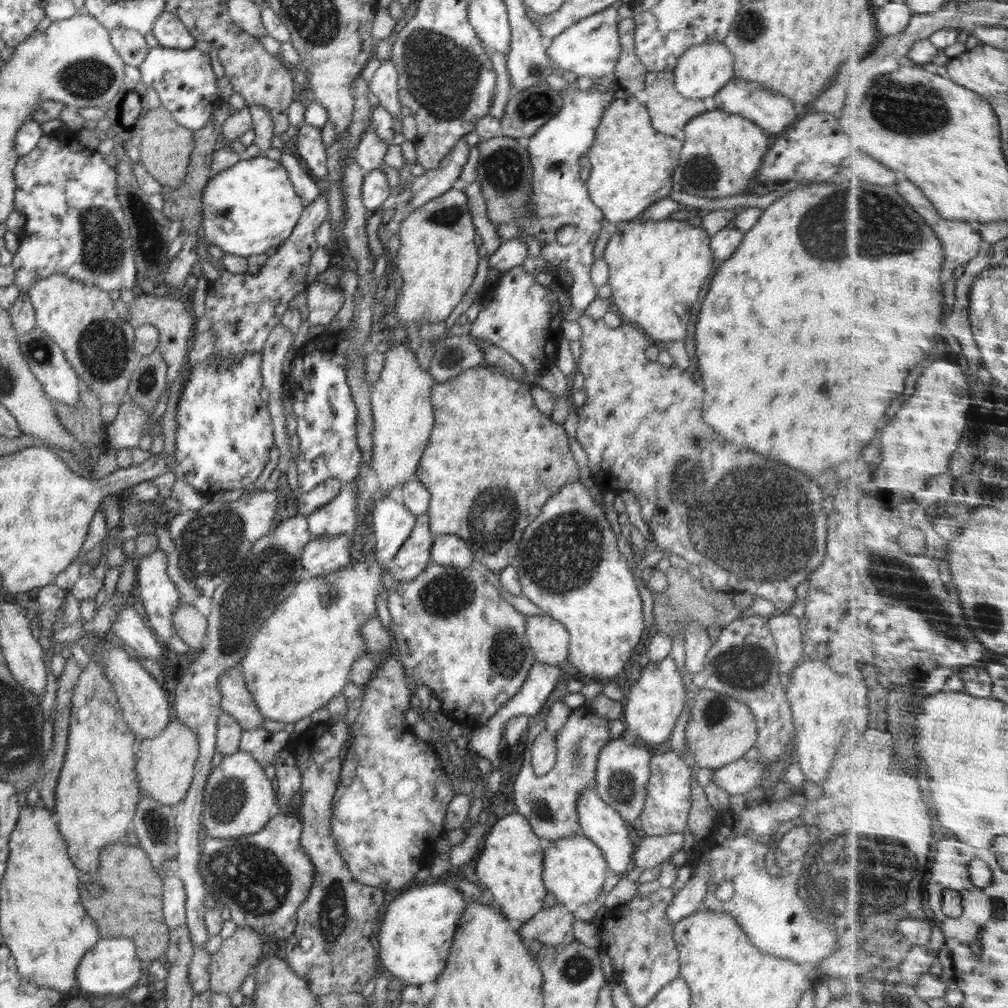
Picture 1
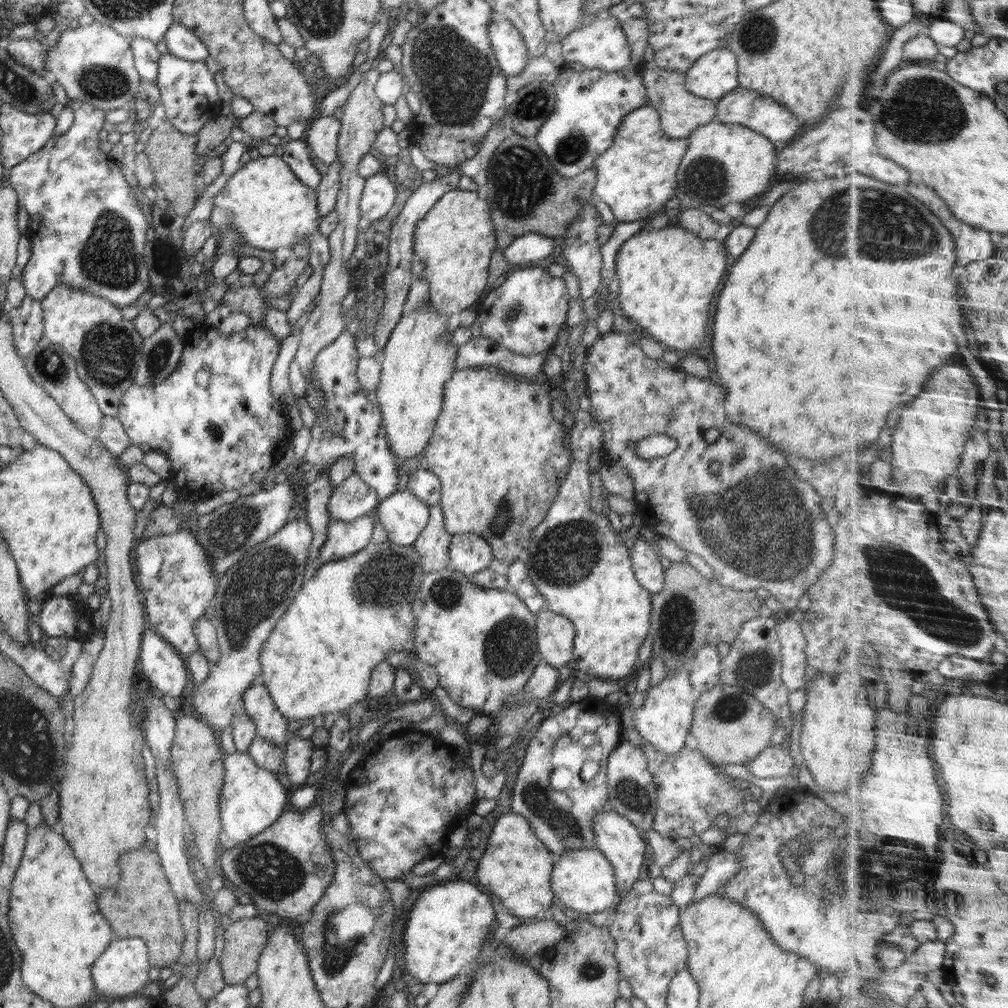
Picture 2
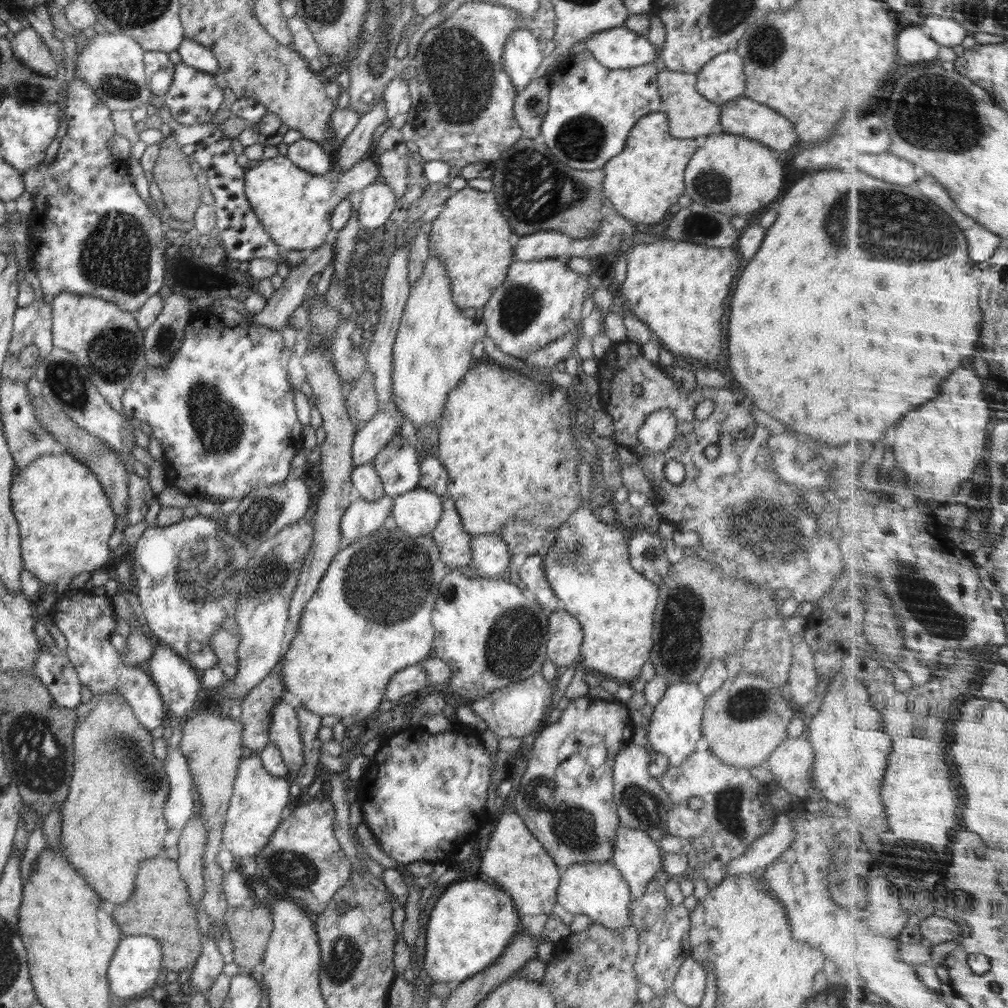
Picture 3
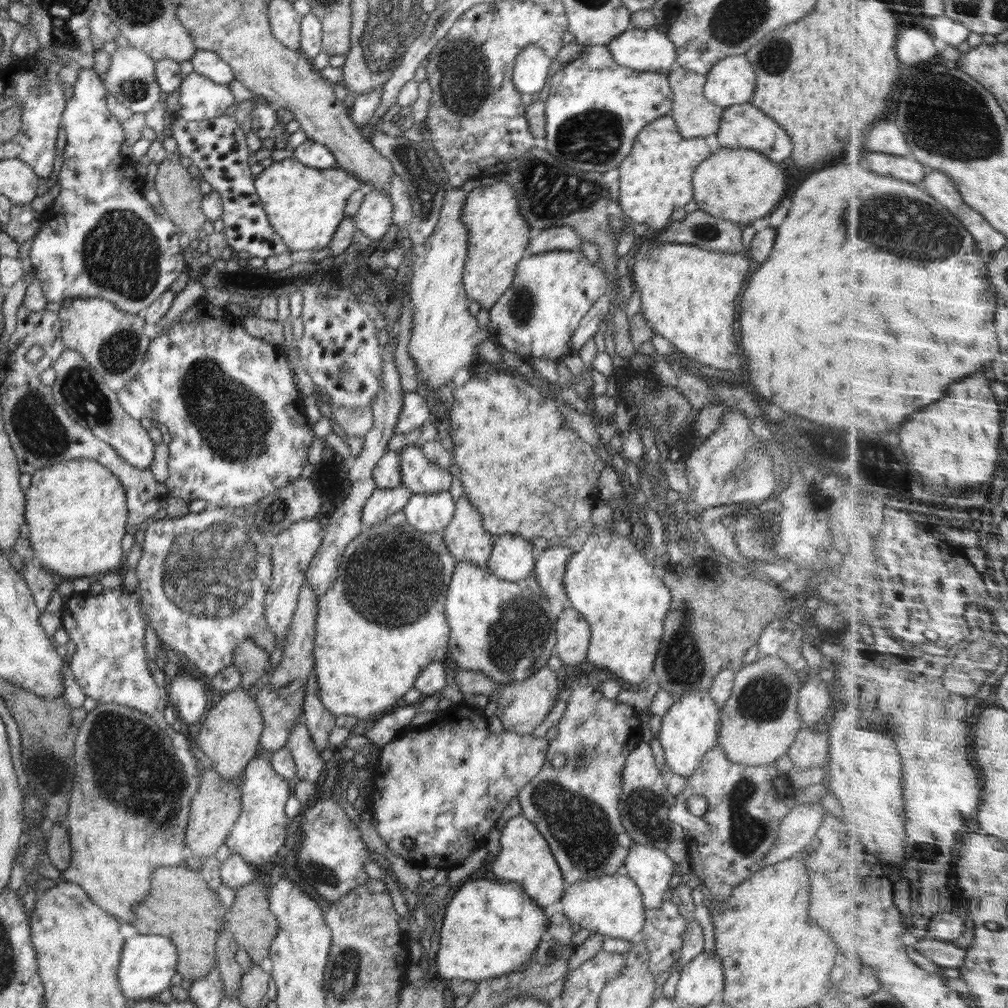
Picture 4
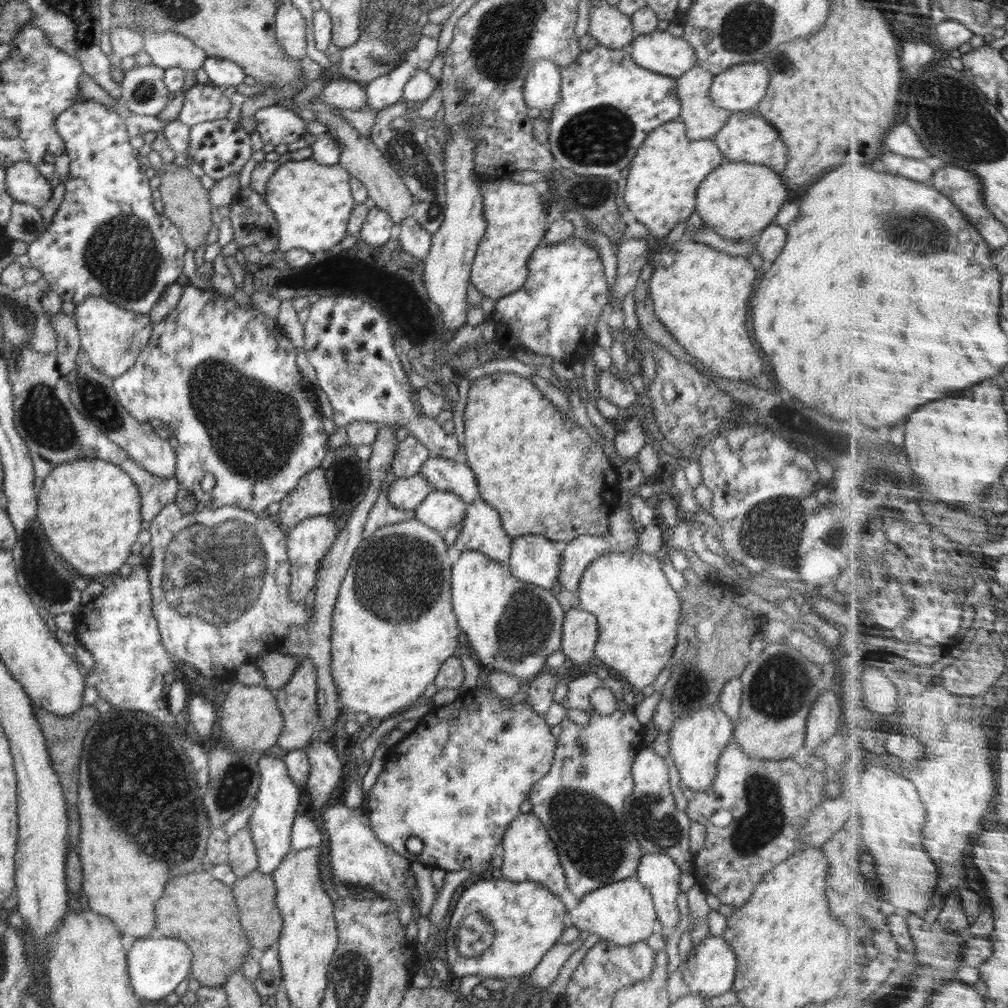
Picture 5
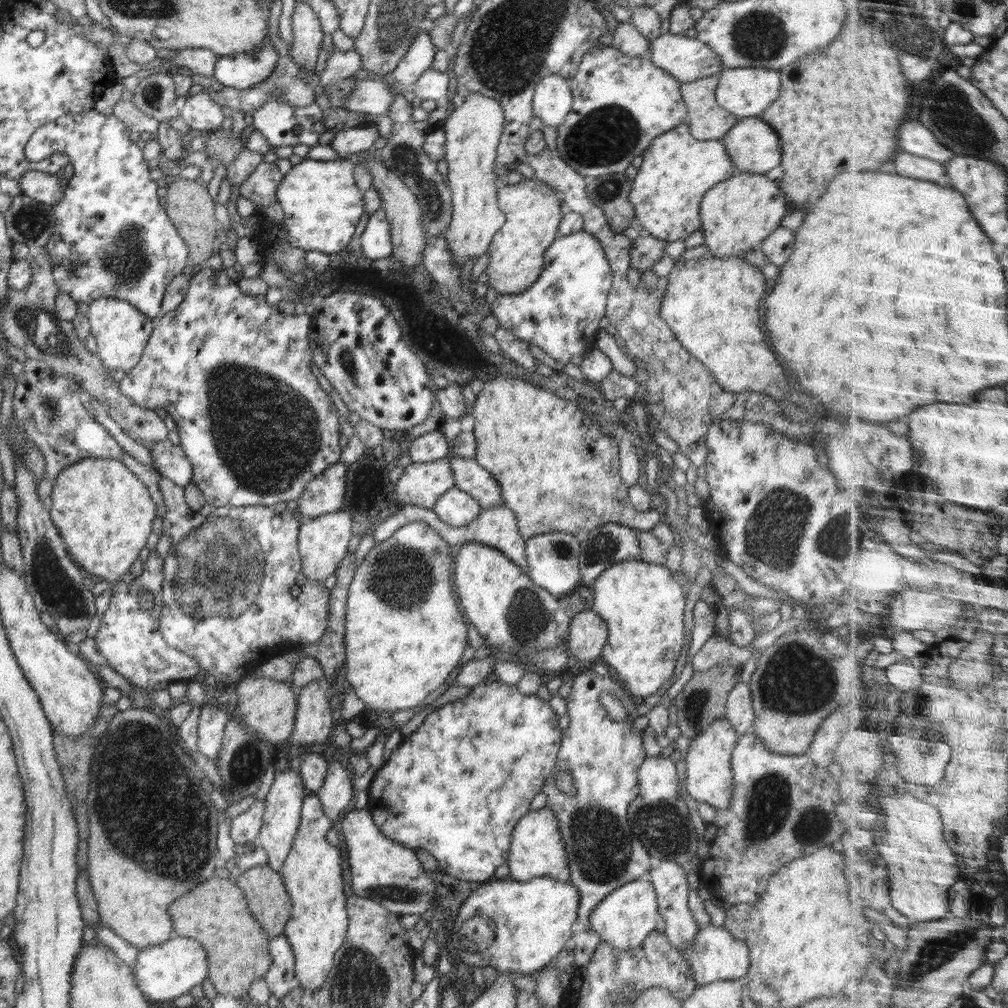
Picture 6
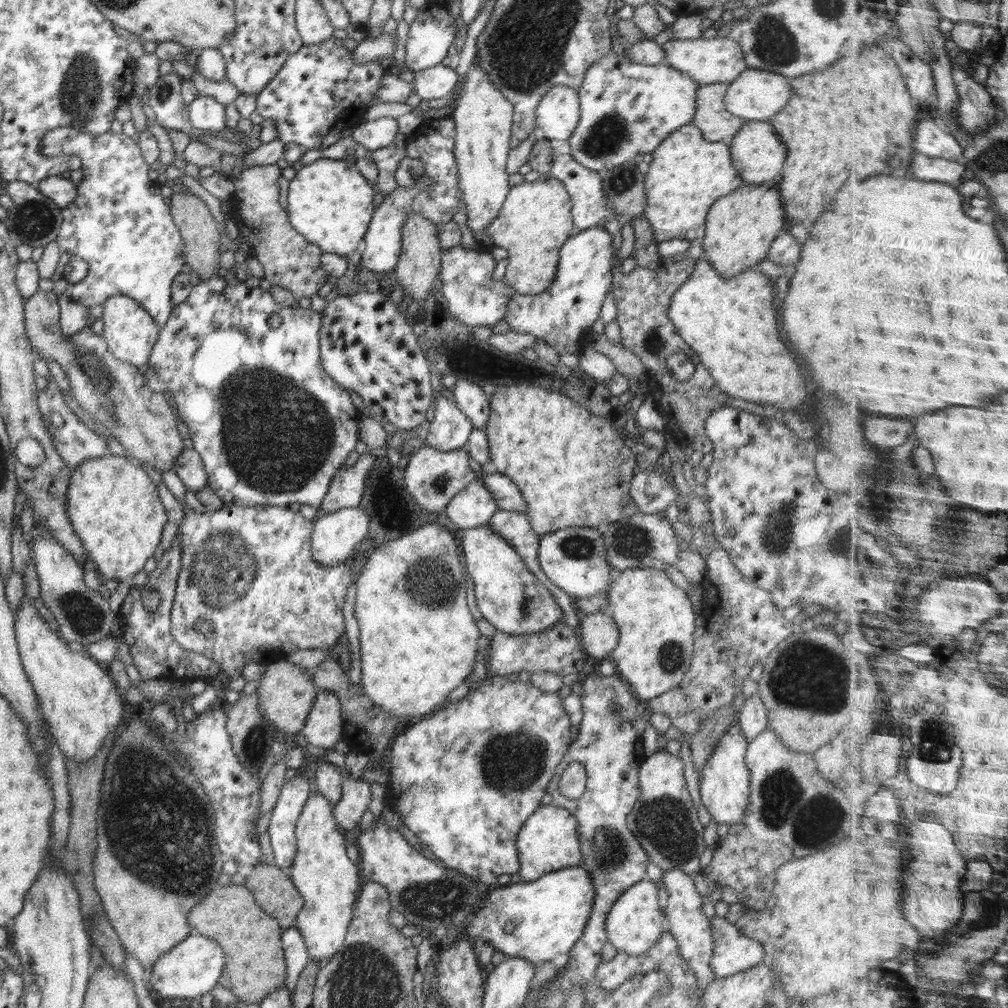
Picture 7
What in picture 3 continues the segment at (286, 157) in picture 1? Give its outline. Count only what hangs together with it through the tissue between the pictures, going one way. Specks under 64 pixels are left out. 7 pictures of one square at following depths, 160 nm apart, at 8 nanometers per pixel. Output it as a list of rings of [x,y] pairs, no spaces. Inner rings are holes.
[[[302,137],[286,148],[286,156],[308,175],[326,175],[334,165],[333,153],[324,145]]]

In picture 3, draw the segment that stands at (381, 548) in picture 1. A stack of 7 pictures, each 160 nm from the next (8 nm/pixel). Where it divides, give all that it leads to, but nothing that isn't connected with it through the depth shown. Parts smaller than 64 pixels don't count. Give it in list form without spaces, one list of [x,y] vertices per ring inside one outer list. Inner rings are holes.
[[[414,489],[393,497],[391,516],[398,529],[418,537],[430,535],[442,518],[444,497],[424,489]]]

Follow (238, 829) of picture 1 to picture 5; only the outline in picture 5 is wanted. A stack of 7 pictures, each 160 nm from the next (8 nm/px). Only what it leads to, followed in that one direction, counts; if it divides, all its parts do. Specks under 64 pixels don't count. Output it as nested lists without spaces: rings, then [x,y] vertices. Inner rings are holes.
[[[271,752],[257,755],[259,766],[259,785],[256,791],[258,805],[252,810],[247,827],[249,828],[258,855],[258,870],[272,874],[284,857],[291,852],[291,832],[295,814],[306,798],[304,790],[288,774],[286,763],[281,754]]]

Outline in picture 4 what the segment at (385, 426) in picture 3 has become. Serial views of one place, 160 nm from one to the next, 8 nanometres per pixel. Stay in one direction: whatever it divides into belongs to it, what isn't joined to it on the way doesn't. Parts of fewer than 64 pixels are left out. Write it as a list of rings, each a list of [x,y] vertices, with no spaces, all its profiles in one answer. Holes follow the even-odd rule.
[[[422,390],[403,392],[403,405],[395,424],[395,434],[408,434],[433,419],[432,410],[425,401]]]

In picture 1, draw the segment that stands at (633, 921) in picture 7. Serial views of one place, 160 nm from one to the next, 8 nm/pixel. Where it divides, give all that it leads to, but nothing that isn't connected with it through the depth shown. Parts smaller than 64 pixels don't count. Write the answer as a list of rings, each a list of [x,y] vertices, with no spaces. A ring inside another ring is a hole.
[[[572,835],[544,844],[543,883],[558,902],[573,909],[602,900],[602,886],[611,873],[603,852],[594,842],[582,835]]]

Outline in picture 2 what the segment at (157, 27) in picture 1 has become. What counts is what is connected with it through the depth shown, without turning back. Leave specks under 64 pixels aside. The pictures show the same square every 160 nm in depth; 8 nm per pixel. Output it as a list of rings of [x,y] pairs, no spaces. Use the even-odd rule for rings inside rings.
[[[173,22],[166,31],[166,47],[172,56],[190,62],[206,62],[208,48],[185,26]]]

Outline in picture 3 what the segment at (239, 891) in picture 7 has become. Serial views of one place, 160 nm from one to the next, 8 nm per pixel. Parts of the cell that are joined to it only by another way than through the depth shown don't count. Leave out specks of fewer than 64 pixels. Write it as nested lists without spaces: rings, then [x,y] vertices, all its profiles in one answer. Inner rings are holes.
[[[163,855],[142,860],[135,889],[123,905],[115,905],[112,916],[126,936],[153,936],[162,949],[164,970],[180,972],[192,969],[202,950],[197,910],[198,907],[191,904],[191,896],[186,882],[180,876],[177,862]]]

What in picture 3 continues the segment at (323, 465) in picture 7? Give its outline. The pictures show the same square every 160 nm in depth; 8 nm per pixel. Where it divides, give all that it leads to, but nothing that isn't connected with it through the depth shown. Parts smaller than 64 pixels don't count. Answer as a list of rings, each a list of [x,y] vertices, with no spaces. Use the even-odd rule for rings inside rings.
[[[349,197],[342,199],[335,207],[336,210],[334,209],[333,211],[336,216],[332,216],[332,220],[334,220],[332,224],[338,226],[338,228],[332,228],[332,231],[327,234],[328,241],[320,248],[308,254],[308,257],[306,257],[301,264],[290,270],[289,275],[284,278],[278,292],[267,300],[266,308],[264,308],[262,312],[253,315],[244,313],[244,318],[248,320],[247,323],[245,323],[245,325],[234,326],[234,328],[224,326],[224,324],[220,322],[219,315],[214,311],[198,312],[190,318],[188,325],[186,325],[182,346],[180,350],[176,352],[174,358],[164,366],[154,367],[146,365],[134,376],[130,386],[124,391],[121,400],[123,414],[130,418],[140,420],[143,425],[146,422],[151,428],[151,435],[160,442],[164,449],[162,460],[164,461],[166,471],[169,473],[168,484],[179,488],[186,496],[194,496],[194,498],[199,499],[204,499],[206,496],[216,496],[216,498],[220,498],[221,503],[230,498],[240,501],[244,499],[251,490],[257,489],[258,487],[278,484],[283,480],[291,478],[290,472],[292,472],[292,469],[290,468],[290,463],[303,447],[303,429],[305,426],[303,426],[300,421],[298,421],[298,417],[296,417],[296,409],[294,409],[295,391],[288,381],[288,373],[286,371],[290,350],[284,346],[283,339],[278,330],[288,324],[287,322],[292,312],[304,302],[305,296],[307,296],[307,292],[309,292],[309,286],[311,286],[310,279],[312,276],[318,274],[318,272],[322,273],[326,265],[332,263],[333,256],[335,255],[334,243],[336,242],[338,231],[346,224],[346,220],[350,217],[353,199]]]

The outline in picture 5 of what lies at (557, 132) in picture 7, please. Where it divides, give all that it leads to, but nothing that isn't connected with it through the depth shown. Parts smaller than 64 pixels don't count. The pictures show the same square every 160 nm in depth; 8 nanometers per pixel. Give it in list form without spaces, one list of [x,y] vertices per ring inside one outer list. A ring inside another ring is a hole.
[[[546,58],[540,59],[540,62],[536,60],[534,68],[526,76],[526,84],[523,84],[524,101],[533,114],[549,108],[554,110],[554,106],[560,104],[561,82],[562,74],[558,66]]]

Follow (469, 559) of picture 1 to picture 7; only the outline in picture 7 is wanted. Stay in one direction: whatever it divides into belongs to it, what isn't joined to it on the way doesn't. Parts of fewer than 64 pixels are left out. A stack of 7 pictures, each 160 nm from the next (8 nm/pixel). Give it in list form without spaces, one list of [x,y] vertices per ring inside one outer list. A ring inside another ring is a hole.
[[[569,527],[542,535],[538,561],[550,583],[577,599],[598,594],[608,596],[610,582],[617,575],[613,572],[612,565],[606,561],[606,545],[598,528]]]

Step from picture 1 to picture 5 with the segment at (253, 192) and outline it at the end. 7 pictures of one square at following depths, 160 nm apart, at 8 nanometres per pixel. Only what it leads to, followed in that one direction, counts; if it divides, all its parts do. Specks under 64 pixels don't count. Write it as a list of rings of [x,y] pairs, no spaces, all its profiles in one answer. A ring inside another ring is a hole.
[[[310,158],[279,165],[266,184],[264,196],[278,223],[277,250],[304,249],[314,253],[330,250],[340,243],[347,234],[348,219],[355,203],[350,178],[339,162],[324,166]]]

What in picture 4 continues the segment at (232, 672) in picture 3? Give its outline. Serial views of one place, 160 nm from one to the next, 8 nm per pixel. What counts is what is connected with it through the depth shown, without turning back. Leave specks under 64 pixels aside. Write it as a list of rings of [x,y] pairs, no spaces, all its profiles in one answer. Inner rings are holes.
[[[252,639],[242,641],[235,649],[233,666],[242,675],[239,686],[249,689],[270,668],[270,655]]]

